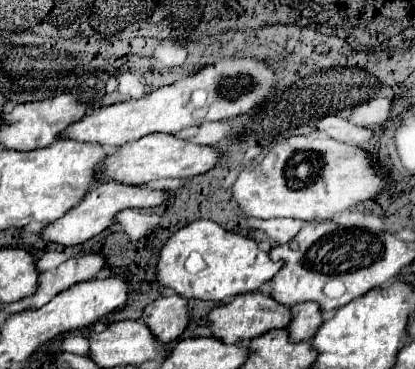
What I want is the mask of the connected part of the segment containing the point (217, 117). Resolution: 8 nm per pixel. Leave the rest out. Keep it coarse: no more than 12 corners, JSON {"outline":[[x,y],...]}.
{"outline":[[224,57],[142,99],[94,107],[64,137],[126,145],[248,113],[276,73]]}

